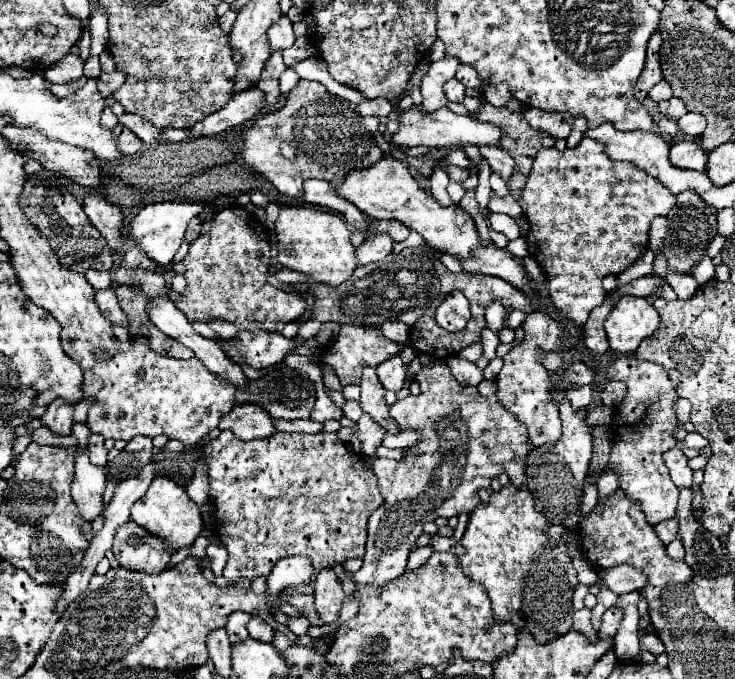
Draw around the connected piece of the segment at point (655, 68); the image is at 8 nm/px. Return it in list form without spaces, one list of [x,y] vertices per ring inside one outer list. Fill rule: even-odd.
[[[658,32],[652,34],[648,42],[648,52],[646,52],[646,68],[636,84],[636,98],[644,100],[648,96],[648,90],[662,80],[662,66],[660,66],[660,46],[662,46],[662,36]]]

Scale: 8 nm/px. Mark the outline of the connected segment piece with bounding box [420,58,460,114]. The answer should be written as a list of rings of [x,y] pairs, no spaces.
[[[442,58],[442,60],[430,64],[426,76],[422,78],[420,87],[423,96],[422,110],[424,110],[424,114],[440,110],[442,106],[448,104],[448,98],[444,94],[444,84],[454,78],[454,74],[458,70],[458,64],[460,62],[454,60],[454,58]]]

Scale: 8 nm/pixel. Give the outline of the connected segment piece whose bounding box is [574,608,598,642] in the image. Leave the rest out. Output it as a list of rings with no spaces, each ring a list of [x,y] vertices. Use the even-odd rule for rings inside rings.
[[[582,608],[582,610],[578,610],[578,612],[574,614],[574,628],[576,628],[578,632],[582,632],[584,636],[588,636],[592,642],[598,640],[596,630],[592,630],[592,624],[590,624],[590,610],[588,610],[588,608]]]

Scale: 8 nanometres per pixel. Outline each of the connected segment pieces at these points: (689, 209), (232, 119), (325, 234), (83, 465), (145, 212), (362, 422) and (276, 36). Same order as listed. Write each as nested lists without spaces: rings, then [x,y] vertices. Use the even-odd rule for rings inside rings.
[[[684,190],[678,196],[676,206],[668,212],[668,236],[664,240],[662,254],[668,258],[672,270],[690,272],[696,262],[706,256],[706,248],[716,234],[716,210],[708,206],[694,190]]]
[[[254,86],[240,94],[234,94],[232,100],[222,110],[198,122],[194,128],[190,128],[190,132],[192,136],[218,134],[226,128],[236,128],[244,124],[246,120],[252,120],[256,114],[260,114],[262,108],[264,108],[264,92]]]
[[[288,206],[280,210],[276,220],[278,236],[278,264],[310,276],[314,282],[328,286],[340,286],[356,268],[356,246],[350,242],[350,230],[346,222],[332,214],[312,206]]]
[[[76,448],[76,474],[72,480],[72,498],[80,506],[80,514],[92,522],[102,514],[102,492],[106,484],[106,468],[92,466],[88,448]]]
[[[160,202],[160,204],[148,204],[144,206],[136,218],[132,220],[132,224],[128,226],[126,232],[126,242],[128,244],[136,244],[140,246],[146,256],[150,260],[154,260],[160,266],[168,266],[176,254],[176,250],[180,248],[180,242],[184,238],[186,226],[190,222],[190,218],[198,216],[202,212],[202,204],[188,204],[188,202]]]
[[[362,414],[362,418],[358,420],[358,428],[360,428],[360,442],[362,442],[362,454],[372,456],[374,450],[380,446],[382,436],[386,434],[386,428],[380,426],[378,422],[374,422],[368,414]]]
[[[280,16],[280,20],[270,26],[268,40],[270,40],[272,50],[284,50],[294,44],[296,36],[292,32],[292,22],[288,20],[288,16]]]

